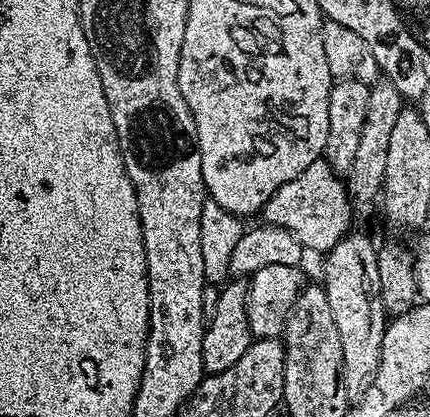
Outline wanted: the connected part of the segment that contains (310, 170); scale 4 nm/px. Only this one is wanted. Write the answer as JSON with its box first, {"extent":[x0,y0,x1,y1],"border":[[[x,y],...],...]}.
{"extent":[261,158,349,254],"border":[[[320,158],[305,166],[305,170],[301,170],[293,182],[285,182],[285,186],[278,188],[267,199],[261,216],[264,216],[262,219],[266,223],[292,232],[304,249],[311,251],[312,248],[315,252],[326,254],[348,231],[347,208],[349,212],[349,197],[344,181],[326,159]]]}

